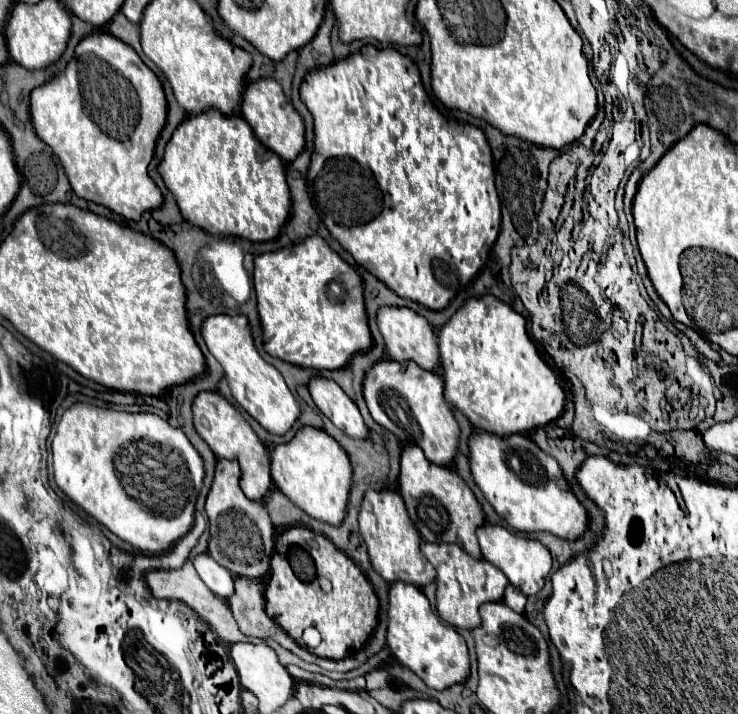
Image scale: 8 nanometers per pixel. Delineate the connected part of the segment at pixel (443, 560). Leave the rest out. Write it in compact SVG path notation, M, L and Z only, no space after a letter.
M421 543L421 551L437 571L437 613L443 621L459 629L475 629L481 625L479 605L487 601L501 601L507 587L507 577L501 569L485 559L473 559L459 545Z

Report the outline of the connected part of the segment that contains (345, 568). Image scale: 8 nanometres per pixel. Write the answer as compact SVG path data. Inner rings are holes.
M309 537L301 541L299 545L313 557L317 577L327 577L331 581L331 591L325 593L319 587L317 577L311 581L301 581L289 563L287 557L275 553L271 561L271 573L267 577L267 615L287 633L291 635L299 645L301 635L307 627L315 627L321 633L321 645L313 649L315 655L325 659L343 659L351 653L351 649L361 649L369 635L373 633L377 625L377 611L379 601L377 595L363 575L363 571L347 557L343 551L339 551L327 537L325 541L321 537ZM309 547L309 549L307 549Z

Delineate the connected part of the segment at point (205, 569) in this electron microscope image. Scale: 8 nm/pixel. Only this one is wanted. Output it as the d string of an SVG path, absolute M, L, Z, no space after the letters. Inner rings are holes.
M209 553L197 555L195 557L195 569L199 573L199 577L203 579L203 583L221 599L229 599L233 595L233 581L235 577L231 575L231 571L227 571L225 567L221 567L215 559L211 559Z

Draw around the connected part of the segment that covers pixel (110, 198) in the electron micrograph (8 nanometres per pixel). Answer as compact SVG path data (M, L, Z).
M111 33L87 35L77 45L75 57L65 71L31 91L31 121L37 135L59 157L75 195L105 205L131 221L139 221L145 211L163 205L163 195L149 177L147 167L155 153L155 141L167 121L167 99L157 75L121 39L115 39Z

